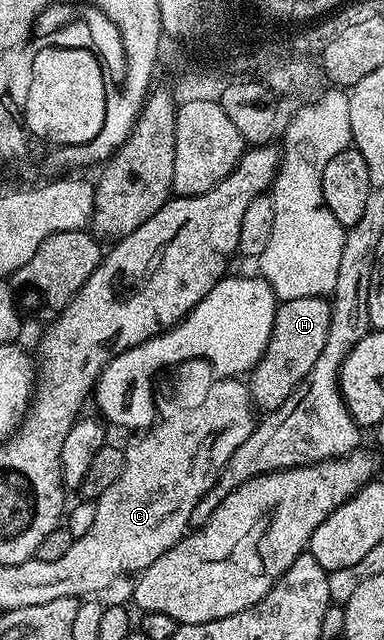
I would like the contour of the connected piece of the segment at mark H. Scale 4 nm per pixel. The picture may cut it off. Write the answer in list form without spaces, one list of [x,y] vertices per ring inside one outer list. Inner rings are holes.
[[[319,295],[286,299],[278,306],[271,341],[267,341],[263,357],[253,366],[247,379],[249,395],[258,412],[279,409],[279,405],[283,405],[283,401],[287,401],[287,397],[291,397],[293,390],[305,380],[307,373],[311,373],[311,365],[315,365],[319,353],[323,353],[330,321],[330,300]]]

